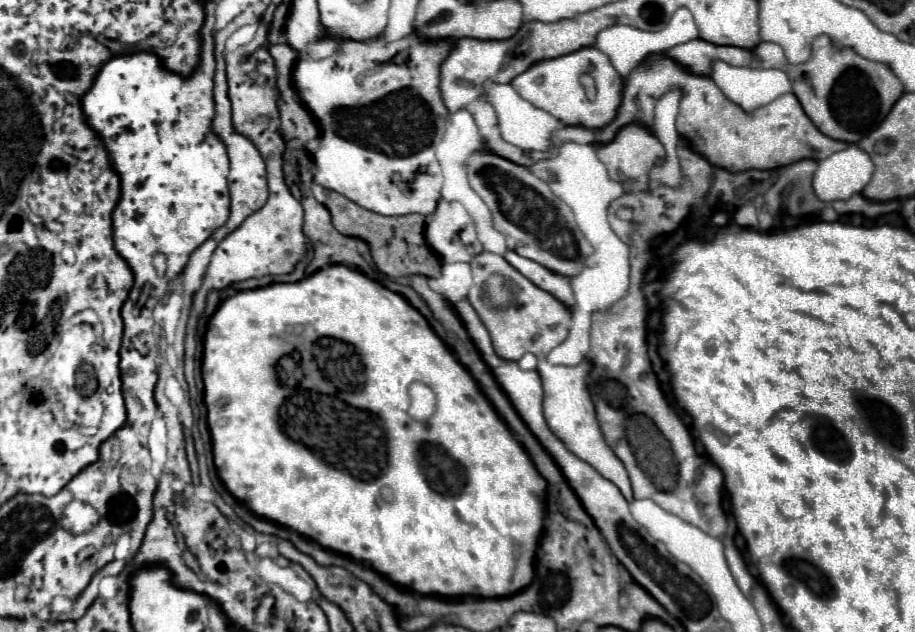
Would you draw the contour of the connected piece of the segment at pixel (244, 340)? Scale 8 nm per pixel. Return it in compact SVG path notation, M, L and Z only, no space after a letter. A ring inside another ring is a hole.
M346 265L322 267L296 283L272 283L258 289L238 291L226 297L208 321L202 371L204 401L208 407L208 427L218 477L224 481L228 491L258 517L290 527L326 549L368 561L390 581L422 595L508 597L530 585L534 577L534 551L544 525L546 481L540 477L530 457L492 409L488 399L480 393L472 375L456 361L440 337L430 329L426 319L402 295ZM414 381L428 385L436 395L436 411L424 423L410 415L410 383Z

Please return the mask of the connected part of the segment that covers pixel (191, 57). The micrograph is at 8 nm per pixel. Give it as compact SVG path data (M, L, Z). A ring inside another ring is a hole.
M178 33L176 41L168 47L152 49L170 71L180 75L190 75L198 65L198 51L200 51L200 37L192 37L192 33Z

